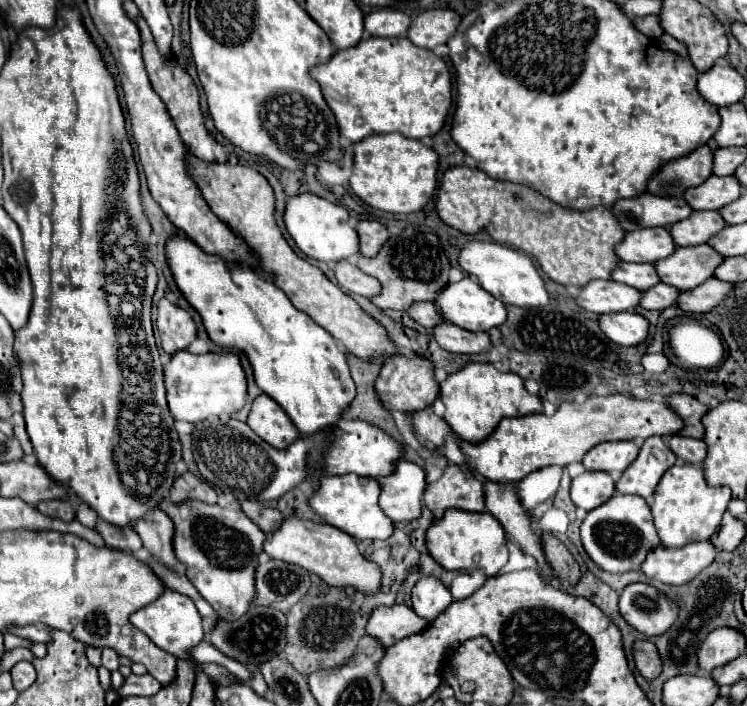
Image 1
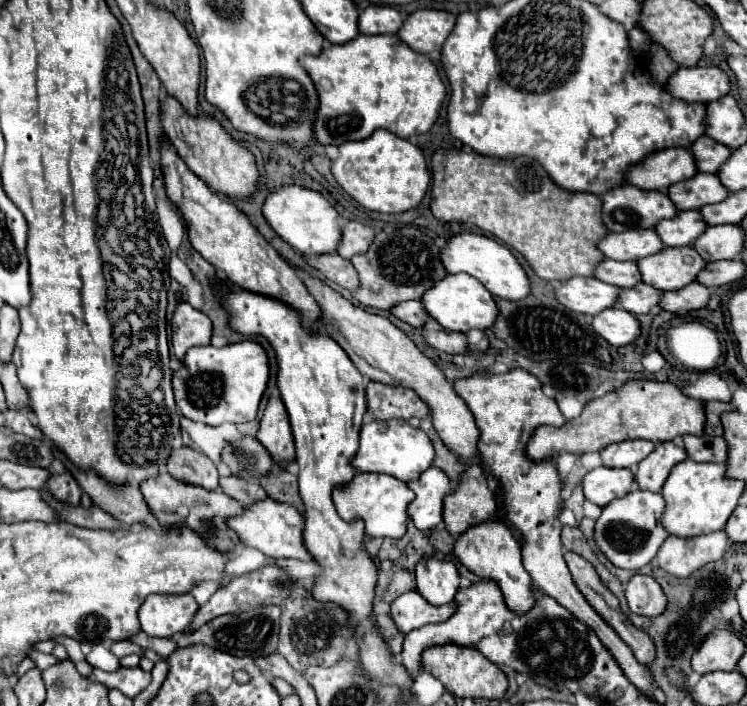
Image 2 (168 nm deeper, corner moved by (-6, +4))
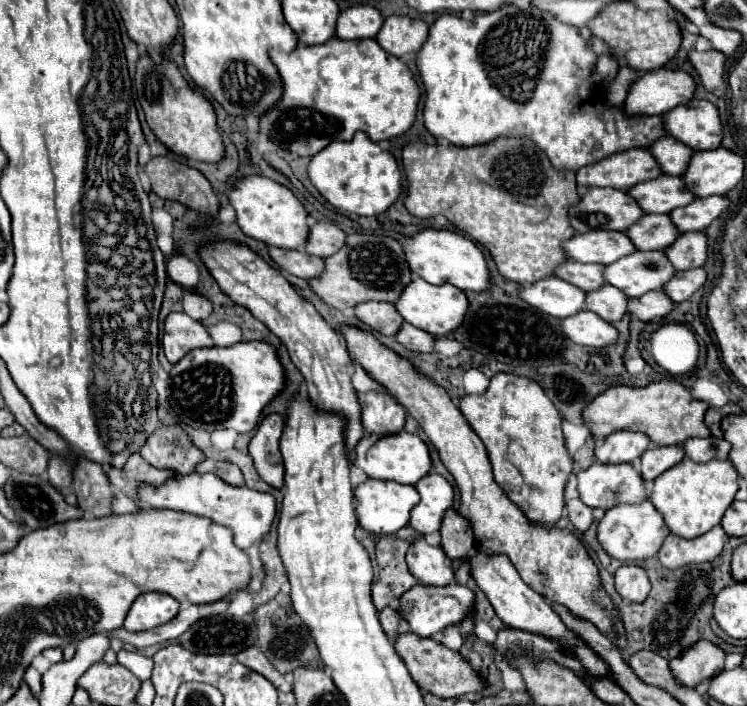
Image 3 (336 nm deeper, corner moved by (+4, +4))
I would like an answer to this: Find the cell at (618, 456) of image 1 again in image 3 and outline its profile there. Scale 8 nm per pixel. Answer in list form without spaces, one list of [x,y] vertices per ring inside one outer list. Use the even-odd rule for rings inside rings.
[[[616,432],[596,444],[596,462],[600,464],[624,464],[634,462],[650,446],[648,436],[640,432]]]

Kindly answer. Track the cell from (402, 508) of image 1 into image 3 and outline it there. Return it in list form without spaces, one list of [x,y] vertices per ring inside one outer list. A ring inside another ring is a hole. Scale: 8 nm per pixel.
[[[436,472],[420,478],[414,488],[420,494],[420,502],[410,512],[410,526],[420,534],[428,534],[440,528],[442,516],[448,508],[452,508],[454,488]]]

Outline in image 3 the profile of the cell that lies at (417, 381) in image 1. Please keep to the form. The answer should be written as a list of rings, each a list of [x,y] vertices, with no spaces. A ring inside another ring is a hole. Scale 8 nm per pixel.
[[[360,392],[358,402],[362,406],[362,426],[368,434],[396,434],[404,428],[406,412],[388,392]]]

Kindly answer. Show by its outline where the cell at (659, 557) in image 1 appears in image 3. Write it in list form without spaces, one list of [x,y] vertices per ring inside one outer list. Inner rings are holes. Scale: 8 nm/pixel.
[[[714,526],[708,534],[704,534],[704,538],[692,538],[692,542],[684,542],[684,538],[670,534],[658,552],[658,560],[668,570],[676,570],[686,564],[710,562],[722,552],[724,536],[722,526]]]

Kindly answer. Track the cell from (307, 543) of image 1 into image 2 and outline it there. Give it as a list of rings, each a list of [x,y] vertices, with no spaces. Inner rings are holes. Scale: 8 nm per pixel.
[[[264,498],[262,502],[252,502],[248,508],[244,508],[240,516],[228,518],[226,524],[230,526],[230,530],[236,532],[244,546],[252,546],[270,558],[298,558],[304,562],[312,562],[310,554],[302,544],[302,522],[304,518],[296,512],[296,508],[286,506],[282,502],[274,502],[272,498]]]

